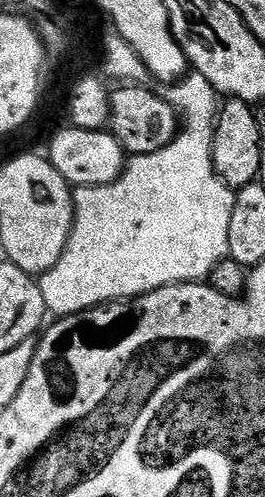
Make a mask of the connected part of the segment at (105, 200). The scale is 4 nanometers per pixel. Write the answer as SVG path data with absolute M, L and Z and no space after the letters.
M189 72L171 87L170 101L172 107L178 111L182 119L182 132L177 133L174 141L161 147L156 152L149 154L134 154L127 159L120 177L113 182L107 182L102 186L77 186L72 195L72 231L68 237L68 243L64 246L64 251L60 253L58 259L50 269L39 275L38 281L45 311L52 316L63 316L65 314L81 314L83 310L90 310L94 306L111 304L117 300L131 300L137 296L149 294L152 290L163 290L169 286L174 286L178 282L199 283L211 275L212 270L222 259L229 257L228 241L230 240L230 216L234 212L236 195L233 187L230 187L220 179L220 174L214 168L212 159L212 131L214 123L218 117L218 95L216 89L208 83L206 76Z

